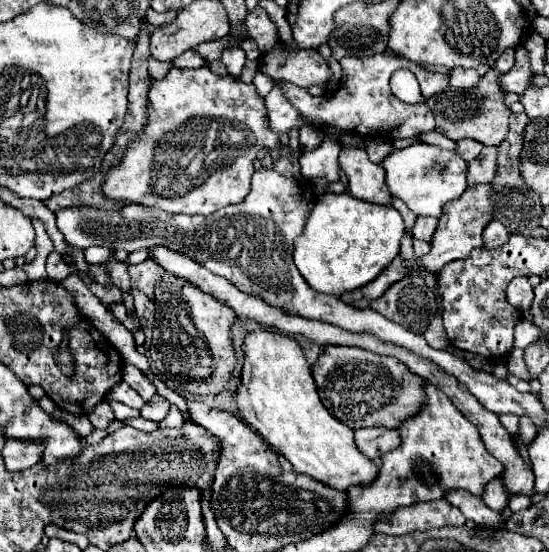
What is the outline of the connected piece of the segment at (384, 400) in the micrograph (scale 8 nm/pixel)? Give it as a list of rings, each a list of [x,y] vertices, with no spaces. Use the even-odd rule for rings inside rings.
[[[324,346],[312,376],[322,404],[328,412],[348,428],[384,426],[398,428],[404,420],[410,420],[420,412],[426,400],[426,380],[408,370],[408,366],[396,358],[378,356],[360,348],[348,346]]]

